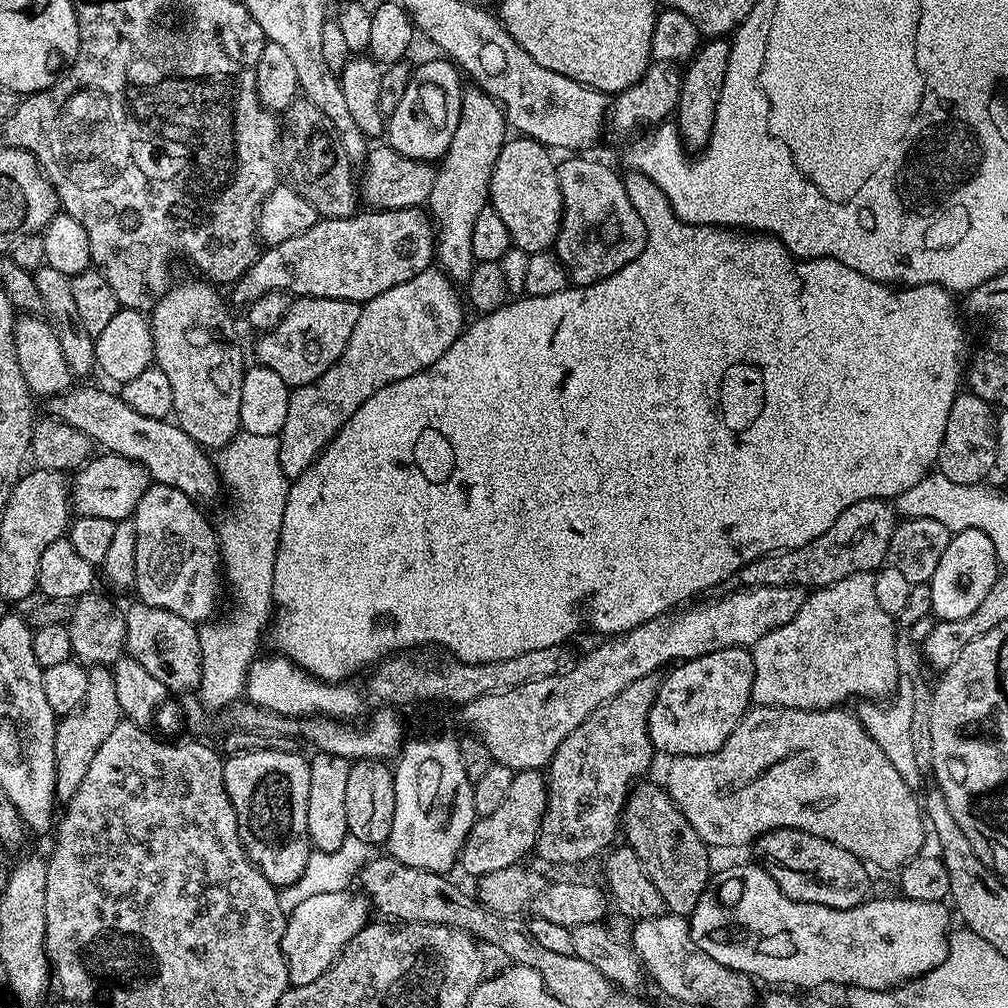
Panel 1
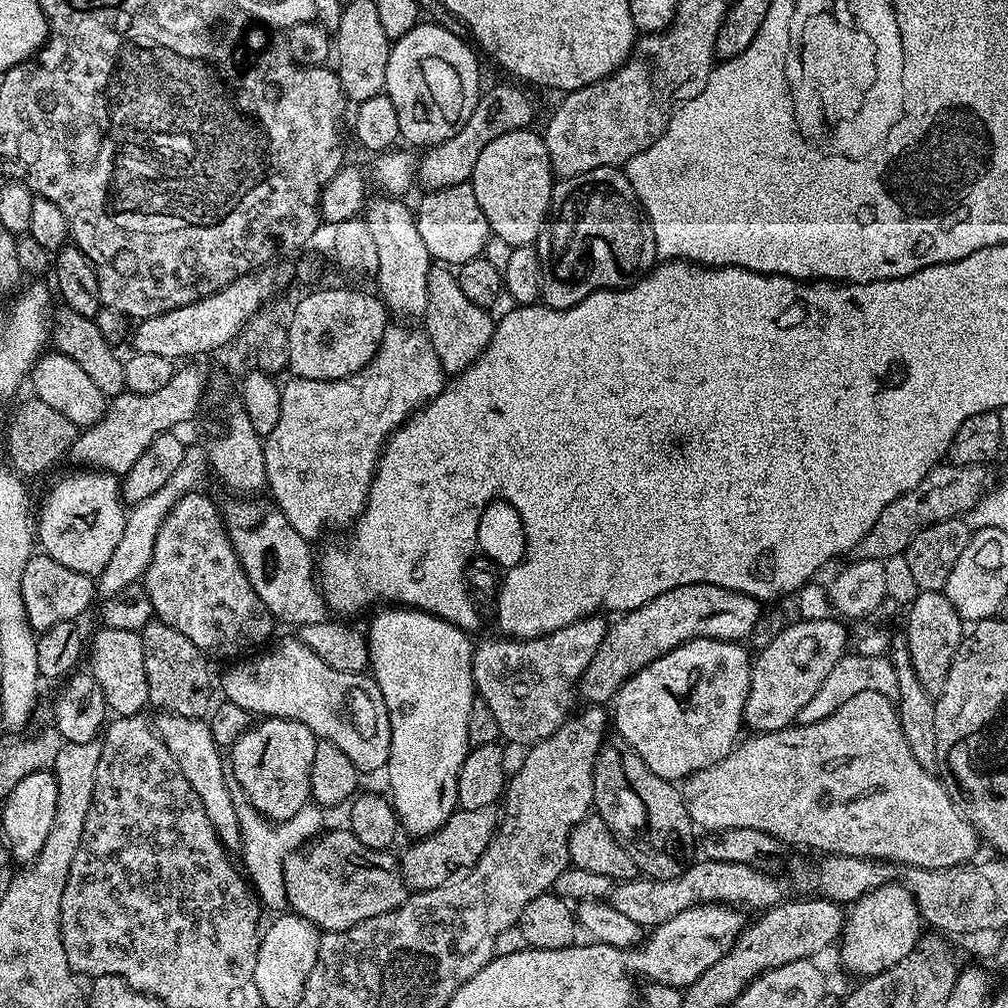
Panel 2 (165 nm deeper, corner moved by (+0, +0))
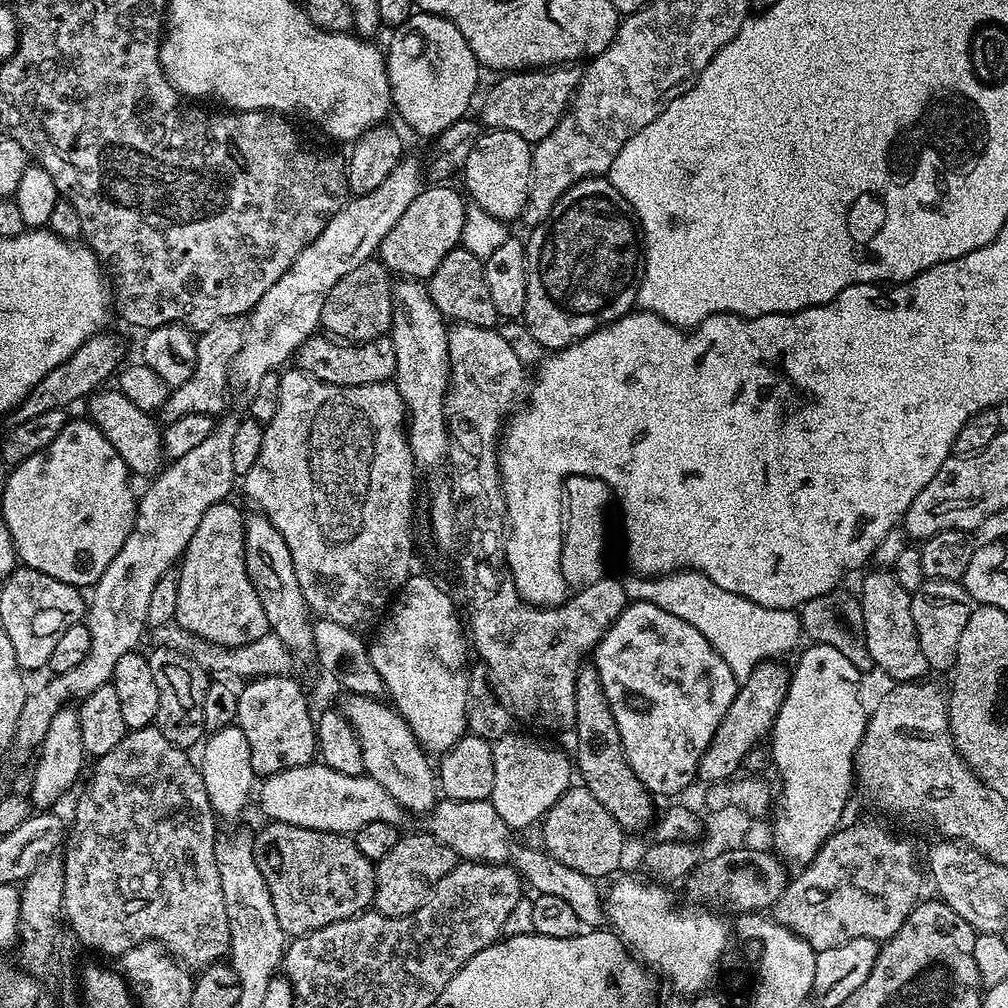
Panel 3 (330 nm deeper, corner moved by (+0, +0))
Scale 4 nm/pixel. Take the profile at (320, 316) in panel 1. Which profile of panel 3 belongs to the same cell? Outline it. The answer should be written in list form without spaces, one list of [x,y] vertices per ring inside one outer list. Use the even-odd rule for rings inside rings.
[[[313,334],[296,351],[294,364],[304,375],[337,384],[339,388],[382,384],[391,381],[396,375],[394,346],[388,336],[379,336],[377,340],[341,342],[327,334]]]

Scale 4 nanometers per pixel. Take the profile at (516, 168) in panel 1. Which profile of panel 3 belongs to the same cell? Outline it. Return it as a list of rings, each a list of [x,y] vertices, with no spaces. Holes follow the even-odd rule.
[[[505,128],[488,130],[481,134],[462,169],[463,191],[467,199],[495,220],[519,221],[523,217],[530,190],[532,149],[533,145],[522,138],[522,134],[514,134]]]

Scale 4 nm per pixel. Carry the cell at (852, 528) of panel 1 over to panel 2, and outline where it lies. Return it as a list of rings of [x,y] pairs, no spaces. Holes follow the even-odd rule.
[[[951,462],[937,464],[930,470],[930,474],[926,474],[926,478],[922,478],[922,482],[918,482],[918,486],[914,486],[914,490],[894,498],[894,502],[890,502],[886,510],[878,514],[878,522],[870,526],[870,534],[862,538],[854,550],[855,555],[861,560],[889,560],[891,556],[899,556],[907,550],[916,532],[931,524],[968,513],[986,491],[984,479],[987,478],[988,471],[984,466],[962,468]]]

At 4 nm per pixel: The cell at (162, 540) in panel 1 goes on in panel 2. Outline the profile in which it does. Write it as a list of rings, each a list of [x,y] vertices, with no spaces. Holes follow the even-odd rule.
[[[193,490],[182,498],[166,514],[158,536],[154,538],[154,552],[148,568],[142,577],[146,594],[150,594],[150,602],[155,619],[166,626],[174,626],[178,634],[186,634],[194,646],[209,658],[215,656],[236,656],[239,652],[251,653],[251,648],[259,649],[269,643],[268,635],[272,632],[274,621],[266,606],[254,594],[254,586],[246,578],[240,565],[238,554],[228,537],[228,529],[224,526],[224,517],[218,504],[200,490]]]

